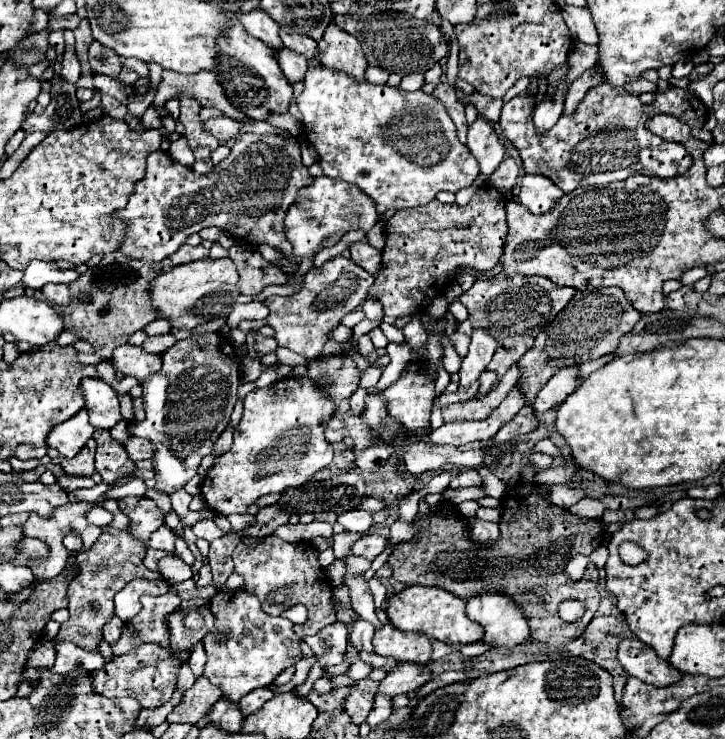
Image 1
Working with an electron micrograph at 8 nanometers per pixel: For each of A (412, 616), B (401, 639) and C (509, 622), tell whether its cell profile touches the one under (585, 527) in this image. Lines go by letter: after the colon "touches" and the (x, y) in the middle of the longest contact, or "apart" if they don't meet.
A: touches (441, 588)
B: apart
C: touches (511, 600)

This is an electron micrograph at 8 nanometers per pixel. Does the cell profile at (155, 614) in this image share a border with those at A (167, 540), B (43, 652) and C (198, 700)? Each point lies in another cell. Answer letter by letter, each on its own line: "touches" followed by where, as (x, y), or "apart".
A: apart
B: apart
C: apart

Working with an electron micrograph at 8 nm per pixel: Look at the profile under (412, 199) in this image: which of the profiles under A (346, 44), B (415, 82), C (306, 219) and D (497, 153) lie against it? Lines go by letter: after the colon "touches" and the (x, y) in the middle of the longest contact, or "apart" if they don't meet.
A: touches (343, 71)
B: touches (409, 90)
C: touches (357, 188)
D: touches (473, 156)

